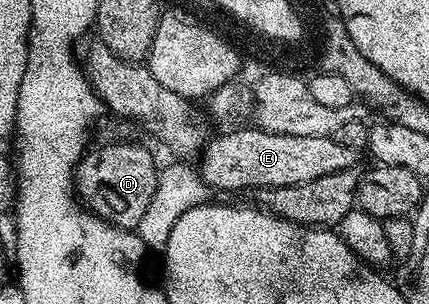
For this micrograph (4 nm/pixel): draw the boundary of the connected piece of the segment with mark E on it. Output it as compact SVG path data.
M257 126L238 128L223 136L207 139L200 153L200 173L210 190L223 188L226 192L238 192L241 188L279 188L296 186L324 178L324 174L336 174L340 170L358 168L359 149L336 142L333 136L308 138L305 134L276 134L263 132Z

